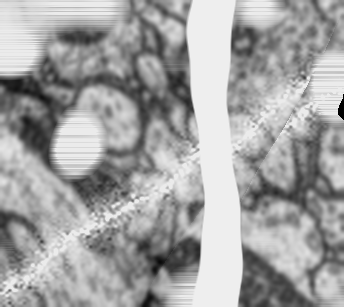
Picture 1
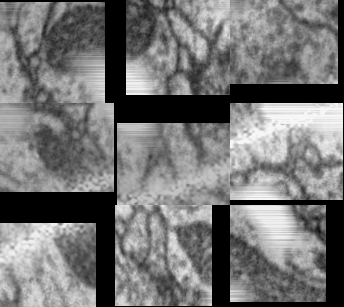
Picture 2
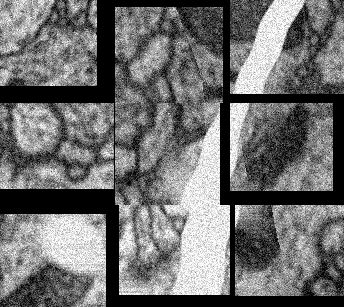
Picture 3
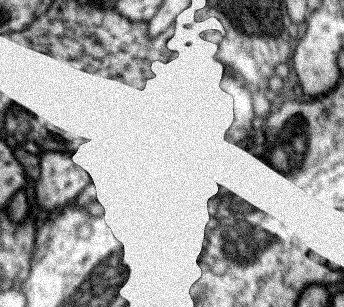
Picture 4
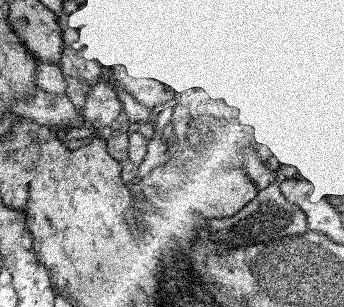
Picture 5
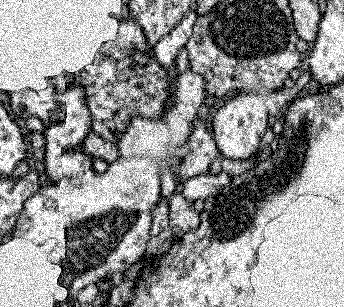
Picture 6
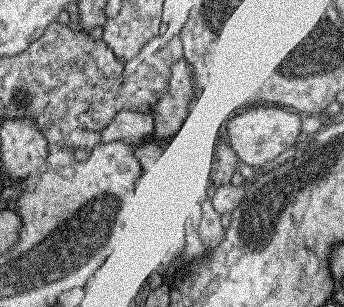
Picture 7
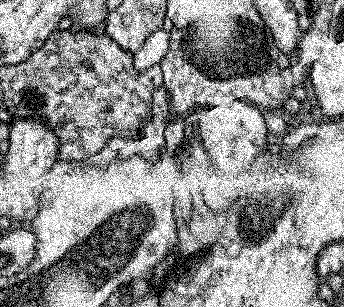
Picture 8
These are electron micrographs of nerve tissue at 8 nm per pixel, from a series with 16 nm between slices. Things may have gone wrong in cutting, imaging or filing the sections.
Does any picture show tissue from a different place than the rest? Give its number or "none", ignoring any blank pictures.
5

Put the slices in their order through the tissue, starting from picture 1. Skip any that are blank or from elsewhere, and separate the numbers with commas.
1, 6, 2, 3, 7, 8, 4

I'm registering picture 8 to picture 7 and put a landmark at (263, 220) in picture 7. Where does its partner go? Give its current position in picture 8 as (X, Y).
(262, 220)

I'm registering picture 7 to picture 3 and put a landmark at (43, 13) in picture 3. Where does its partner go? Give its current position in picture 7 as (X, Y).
(51, 10)

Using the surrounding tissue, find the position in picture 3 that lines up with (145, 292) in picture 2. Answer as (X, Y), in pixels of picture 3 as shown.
(163, 282)

